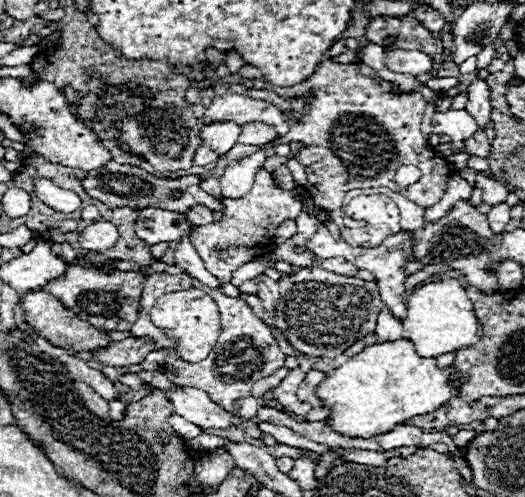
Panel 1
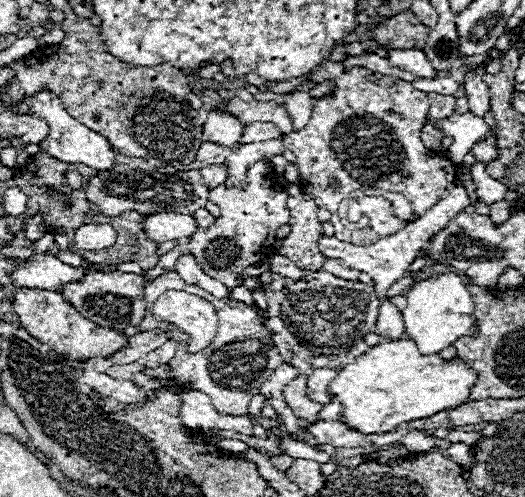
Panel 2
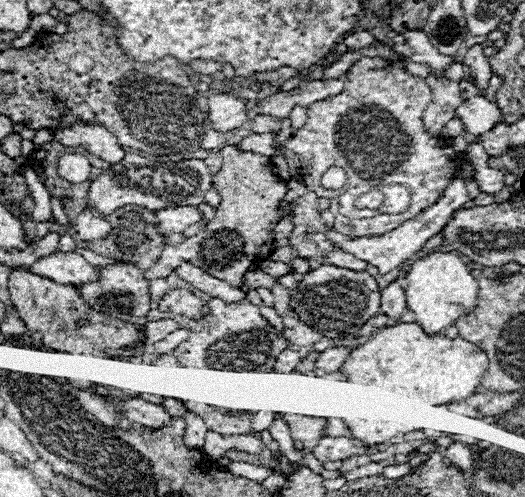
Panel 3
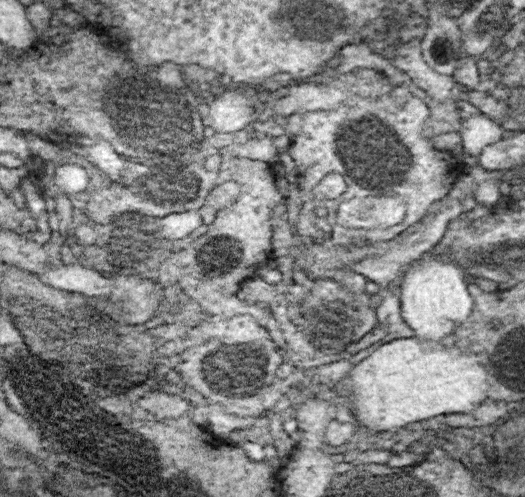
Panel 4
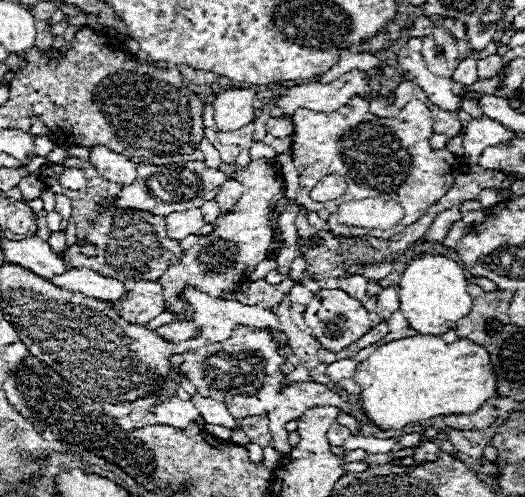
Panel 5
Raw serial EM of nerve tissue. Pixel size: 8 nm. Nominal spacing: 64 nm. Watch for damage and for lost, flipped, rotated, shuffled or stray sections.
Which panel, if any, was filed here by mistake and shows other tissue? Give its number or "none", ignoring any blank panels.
none

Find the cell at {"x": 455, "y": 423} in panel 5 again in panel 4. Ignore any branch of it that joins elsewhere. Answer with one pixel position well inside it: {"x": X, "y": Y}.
{"x": 488, "y": 413}

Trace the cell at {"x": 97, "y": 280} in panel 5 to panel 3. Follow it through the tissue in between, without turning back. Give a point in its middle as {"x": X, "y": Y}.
{"x": 63, "y": 268}

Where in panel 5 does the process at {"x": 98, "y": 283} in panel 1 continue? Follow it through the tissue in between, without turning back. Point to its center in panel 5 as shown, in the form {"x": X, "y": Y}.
{"x": 145, "y": 300}

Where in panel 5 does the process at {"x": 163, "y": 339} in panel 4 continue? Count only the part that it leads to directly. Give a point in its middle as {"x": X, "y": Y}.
{"x": 173, "y": 333}

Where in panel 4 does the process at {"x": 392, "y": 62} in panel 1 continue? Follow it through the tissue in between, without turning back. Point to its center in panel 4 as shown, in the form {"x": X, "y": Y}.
{"x": 408, "y": 58}

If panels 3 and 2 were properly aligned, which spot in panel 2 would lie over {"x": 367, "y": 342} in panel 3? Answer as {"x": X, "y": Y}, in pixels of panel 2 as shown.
{"x": 363, "y": 359}

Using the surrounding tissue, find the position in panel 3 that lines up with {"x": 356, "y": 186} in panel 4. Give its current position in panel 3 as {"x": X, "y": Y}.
{"x": 358, "y": 178}

